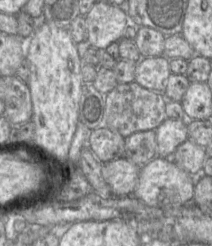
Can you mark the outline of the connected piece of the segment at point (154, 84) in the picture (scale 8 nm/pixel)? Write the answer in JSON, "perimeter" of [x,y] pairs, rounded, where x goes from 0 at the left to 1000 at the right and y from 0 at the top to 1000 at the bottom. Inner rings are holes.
{"perimeter":[[[769,224],[665,232],[642,260],[632,329],[689,362],[769,378],[807,301],[797,248]]]}

